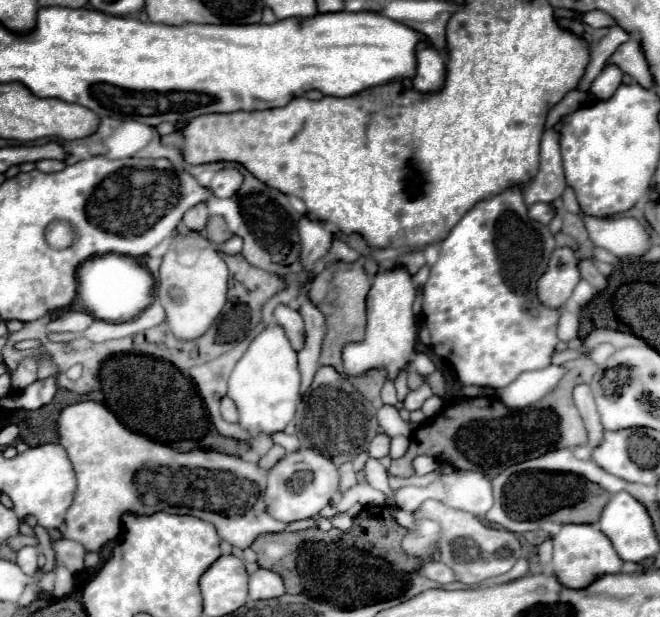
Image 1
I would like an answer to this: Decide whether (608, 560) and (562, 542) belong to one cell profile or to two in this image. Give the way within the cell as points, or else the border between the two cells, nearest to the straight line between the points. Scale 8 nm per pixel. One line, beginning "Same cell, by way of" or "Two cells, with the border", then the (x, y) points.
Same cell, by way of (606, 550)

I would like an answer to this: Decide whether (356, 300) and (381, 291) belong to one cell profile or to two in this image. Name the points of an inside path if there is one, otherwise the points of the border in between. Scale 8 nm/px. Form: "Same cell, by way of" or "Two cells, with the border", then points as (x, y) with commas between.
Two cells, with the border (345, 376), (341, 358), (342, 349), (346, 343), (362, 342), (364, 340), (367, 327), (366, 299), (372, 283)

